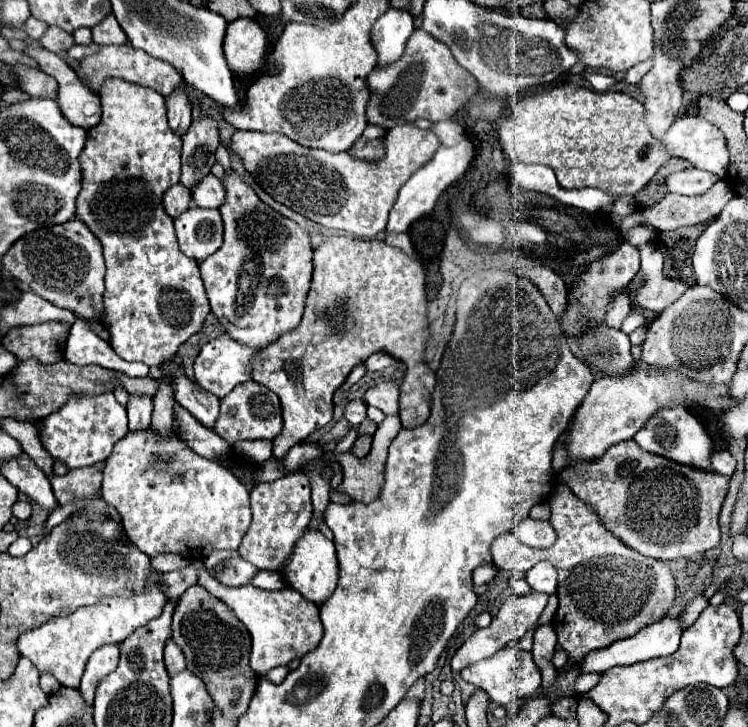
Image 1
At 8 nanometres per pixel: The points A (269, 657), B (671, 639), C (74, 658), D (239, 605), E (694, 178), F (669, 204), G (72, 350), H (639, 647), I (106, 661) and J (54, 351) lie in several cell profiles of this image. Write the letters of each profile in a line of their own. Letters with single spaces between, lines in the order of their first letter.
A D
B H
C
E
F
G
I
J

